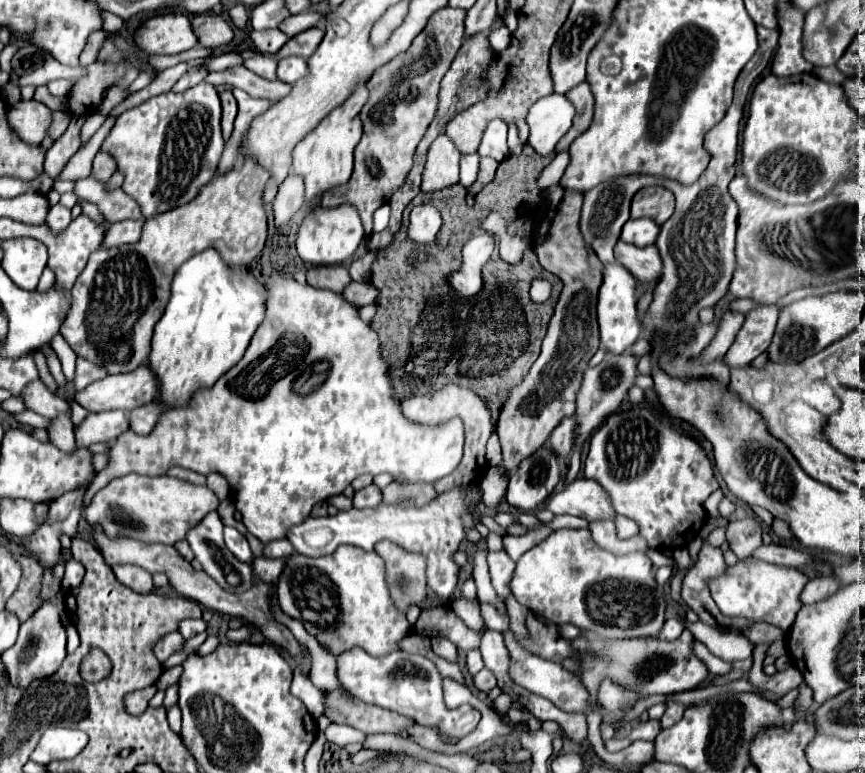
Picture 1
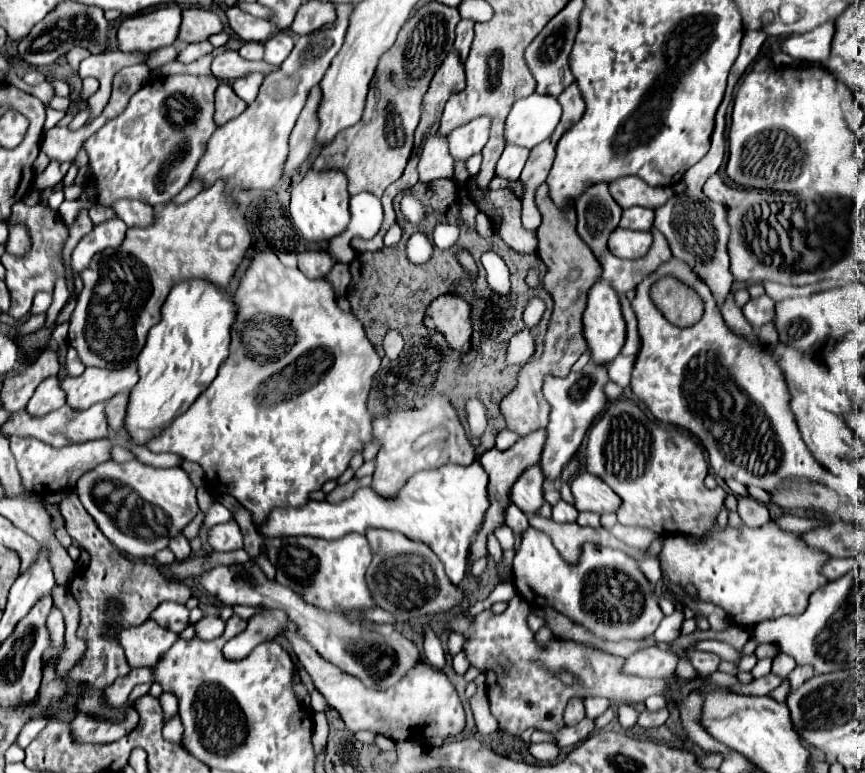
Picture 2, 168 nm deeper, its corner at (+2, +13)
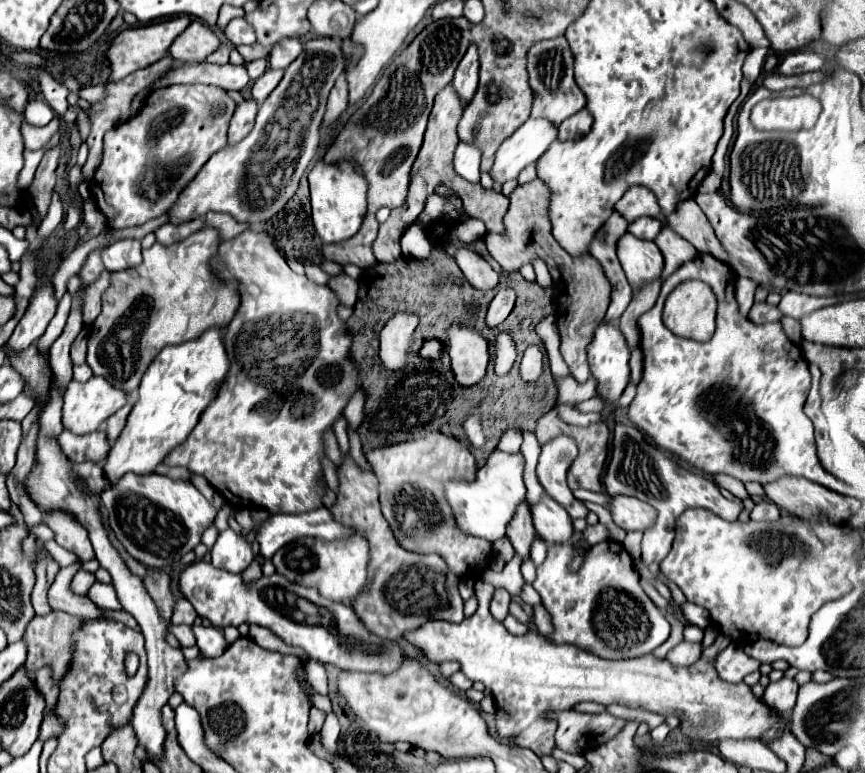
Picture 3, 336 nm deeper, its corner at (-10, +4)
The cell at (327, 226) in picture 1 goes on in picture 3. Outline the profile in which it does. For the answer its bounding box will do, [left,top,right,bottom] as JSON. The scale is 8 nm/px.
[309,159,367,243]

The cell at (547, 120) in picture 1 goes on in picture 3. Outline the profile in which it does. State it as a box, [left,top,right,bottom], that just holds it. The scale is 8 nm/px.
[489,119,557,185]

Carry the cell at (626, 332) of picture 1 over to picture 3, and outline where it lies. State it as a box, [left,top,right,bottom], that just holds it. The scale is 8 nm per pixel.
[587,323,629,403]

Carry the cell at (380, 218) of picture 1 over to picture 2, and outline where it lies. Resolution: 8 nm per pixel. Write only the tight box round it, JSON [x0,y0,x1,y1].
[341,192,383,240]

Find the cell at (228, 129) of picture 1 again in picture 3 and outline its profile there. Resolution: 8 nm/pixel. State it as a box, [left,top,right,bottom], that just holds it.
[229,101,257,145]

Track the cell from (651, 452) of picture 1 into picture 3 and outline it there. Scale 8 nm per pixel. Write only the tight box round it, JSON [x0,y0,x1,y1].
[603,423,743,565]

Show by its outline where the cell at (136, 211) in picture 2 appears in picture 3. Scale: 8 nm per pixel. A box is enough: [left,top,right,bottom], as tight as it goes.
[155,217,205,245]

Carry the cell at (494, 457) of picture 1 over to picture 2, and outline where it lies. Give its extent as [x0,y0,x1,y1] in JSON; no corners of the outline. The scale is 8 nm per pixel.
[495,430,517,450]

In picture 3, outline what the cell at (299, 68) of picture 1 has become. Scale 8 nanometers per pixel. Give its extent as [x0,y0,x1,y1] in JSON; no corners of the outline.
[269,37,303,69]

